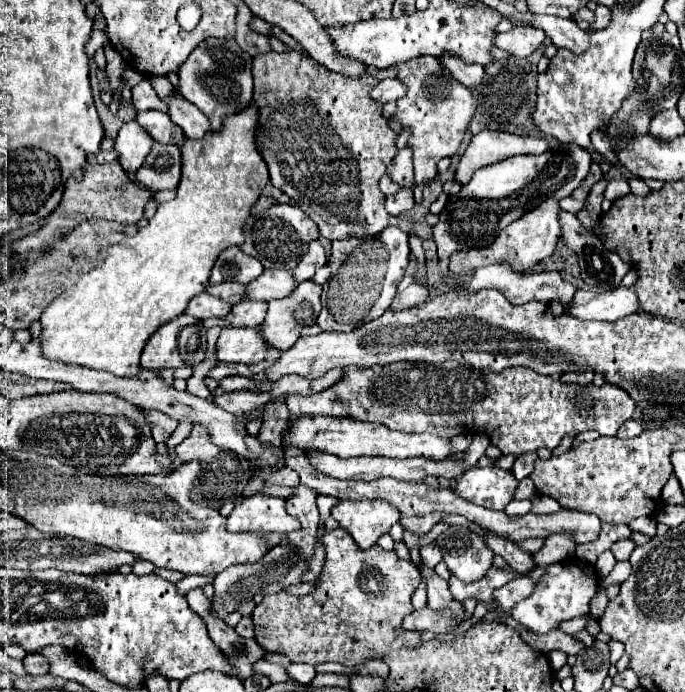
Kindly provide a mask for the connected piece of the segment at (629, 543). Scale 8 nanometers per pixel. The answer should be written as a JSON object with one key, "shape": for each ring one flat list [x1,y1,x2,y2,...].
{"shape":[[622,539,622,541,616,541,610,549,614,553,614,557,620,561,620,559,628,559,630,557,630,551,636,547,636,543,632,539]]}

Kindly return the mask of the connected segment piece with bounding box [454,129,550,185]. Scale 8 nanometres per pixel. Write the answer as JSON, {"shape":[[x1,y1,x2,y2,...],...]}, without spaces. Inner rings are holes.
{"shape":[[480,131,472,137,466,147,460,165,456,169,456,181,468,183,476,169,516,157,516,155,542,155,550,149,546,139,540,137,518,137,502,131]]}

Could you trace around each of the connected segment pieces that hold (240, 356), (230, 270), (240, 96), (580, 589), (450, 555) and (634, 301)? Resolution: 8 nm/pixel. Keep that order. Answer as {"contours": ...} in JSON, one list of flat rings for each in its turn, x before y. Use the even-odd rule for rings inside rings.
{"contours":[[[230,327,230,329,222,329,220,337,216,341,216,353,218,353,218,361,232,361,232,363,260,363,262,359,266,359,268,353,268,345,266,341,260,337,258,329,252,327]],[[230,247,218,255,212,275,210,275,210,285,218,285,224,281,238,281,238,283,250,283,258,275,262,275,264,267,258,259,242,253,238,247]],[[234,39,202,41,178,69,178,75,178,93,210,119,212,133,222,129,224,117,240,113,252,103,252,57,244,53]],[[580,561,554,563,554,565,548,565,548,569,542,575,540,583,536,585,534,593,530,597,526,597,524,601,516,603,510,611,510,615,514,621,518,621,528,631,532,631,536,635,546,635,548,631,558,629,562,621,568,621,568,619,574,619,580,615,588,615,588,605,590,605,590,599,594,597,596,589,598,589,598,575,594,569,586,567]],[[450,525,436,539,450,573,464,583,480,581,492,567,492,549,468,527]],[[614,287,610,291,578,291,574,299,564,307,568,315,578,319,598,319,598,321,618,321,624,315,640,313,638,295,634,287]]]}

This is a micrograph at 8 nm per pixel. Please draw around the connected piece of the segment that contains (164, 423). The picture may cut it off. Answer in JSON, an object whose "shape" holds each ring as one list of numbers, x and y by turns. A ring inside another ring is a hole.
{"shape":[[150,411,148,413,148,421,152,425,152,437,158,445,166,445,166,441,172,437,178,421,164,415,164,413,158,413,158,411]]}

